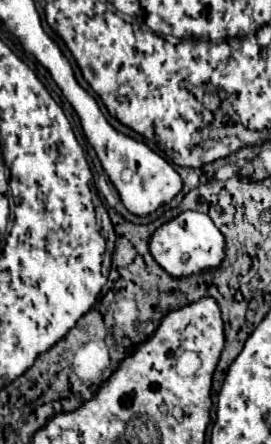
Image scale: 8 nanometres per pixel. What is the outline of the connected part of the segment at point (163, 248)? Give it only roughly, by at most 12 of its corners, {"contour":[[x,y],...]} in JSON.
{"contour":[[186,210],[150,236],[148,250],[180,278],[216,268],[224,236]]}

